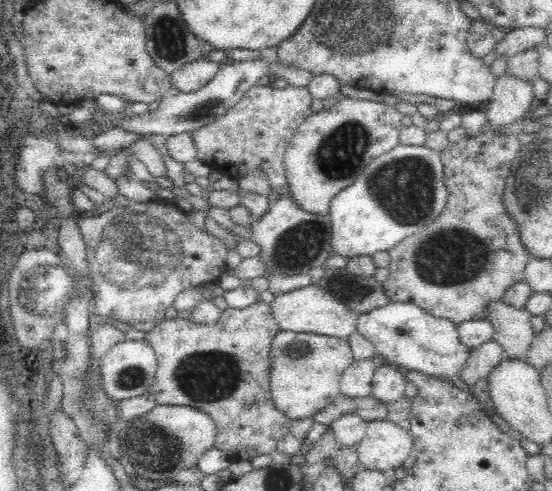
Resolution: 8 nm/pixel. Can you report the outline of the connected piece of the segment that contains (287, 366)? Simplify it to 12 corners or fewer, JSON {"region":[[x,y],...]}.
{"region":[[280,331],[276,409],[311,418],[339,394],[347,339]]}

